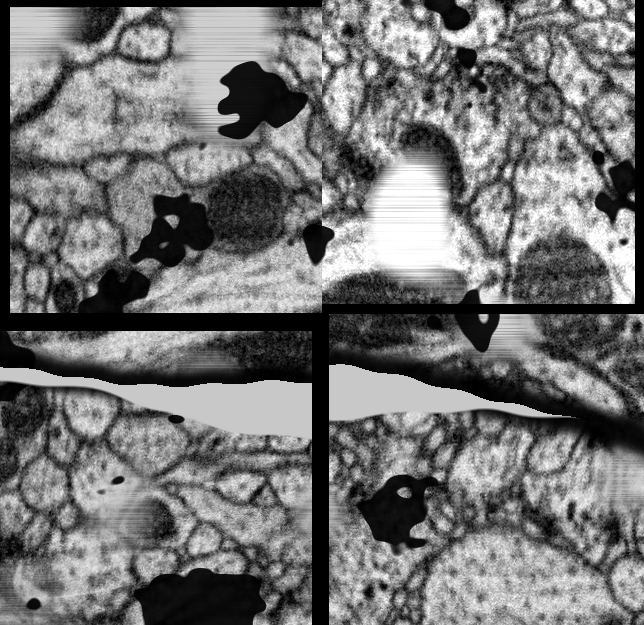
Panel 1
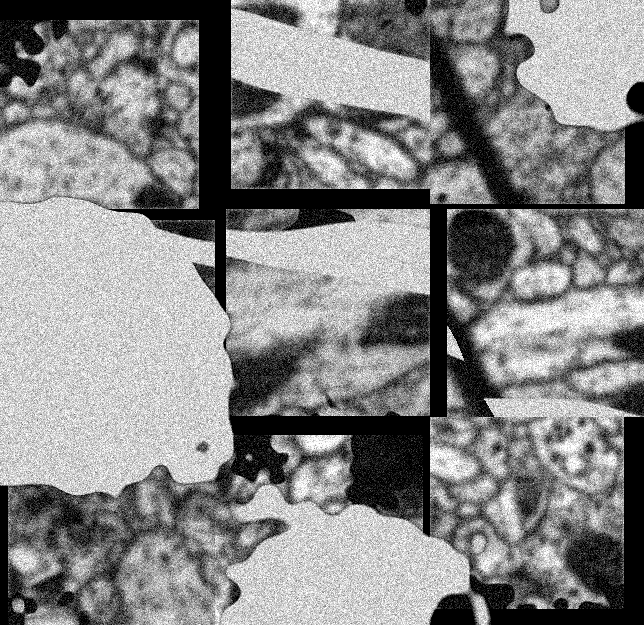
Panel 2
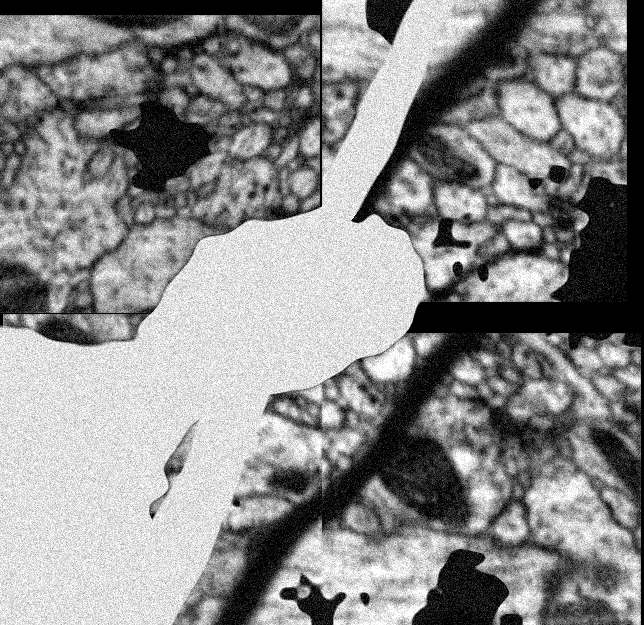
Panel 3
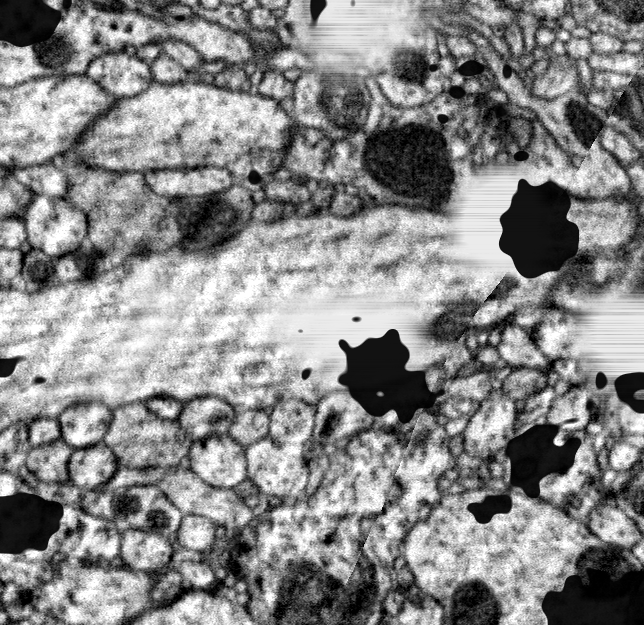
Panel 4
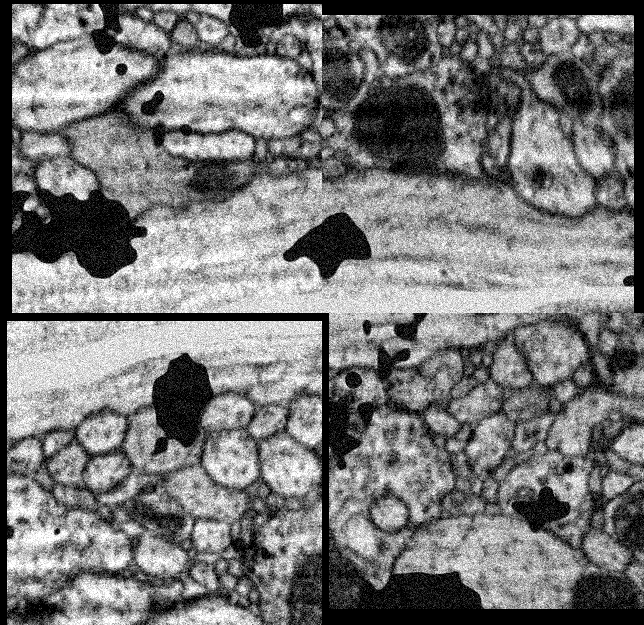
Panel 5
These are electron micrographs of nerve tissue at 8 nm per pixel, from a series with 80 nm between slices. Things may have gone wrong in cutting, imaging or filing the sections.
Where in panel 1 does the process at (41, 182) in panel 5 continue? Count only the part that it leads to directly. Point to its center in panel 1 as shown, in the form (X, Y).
(91, 244)

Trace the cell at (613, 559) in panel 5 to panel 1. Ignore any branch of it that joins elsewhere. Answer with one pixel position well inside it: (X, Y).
(632, 581)

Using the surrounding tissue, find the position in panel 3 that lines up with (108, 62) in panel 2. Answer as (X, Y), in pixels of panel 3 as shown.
(235, 162)

